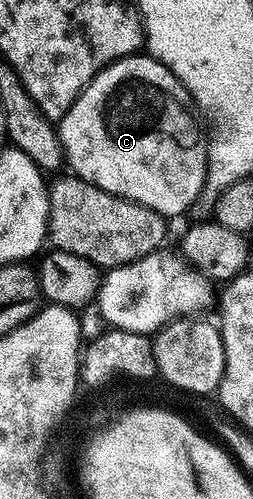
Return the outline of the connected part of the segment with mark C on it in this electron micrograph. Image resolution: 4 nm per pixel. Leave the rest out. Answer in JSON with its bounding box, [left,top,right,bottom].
[58,54,208,218]

